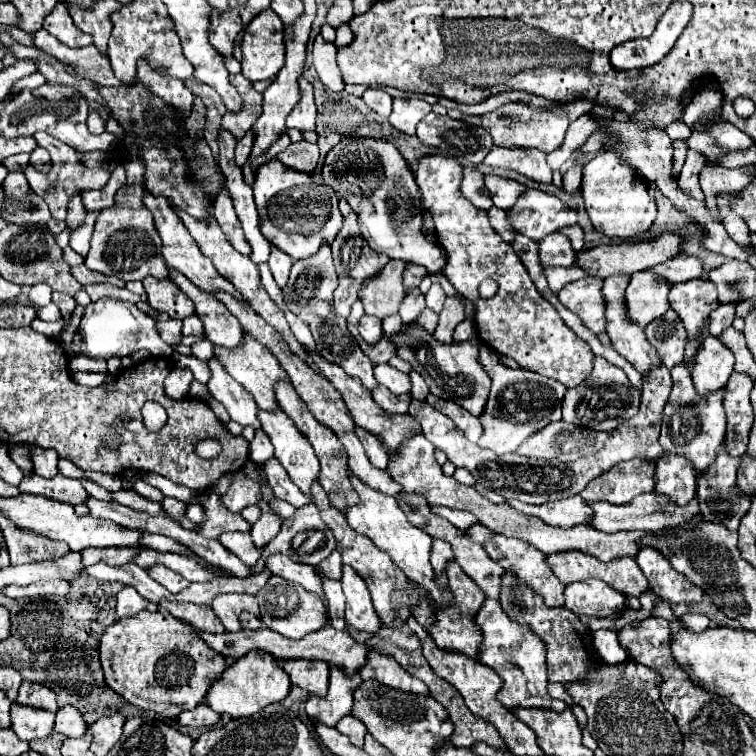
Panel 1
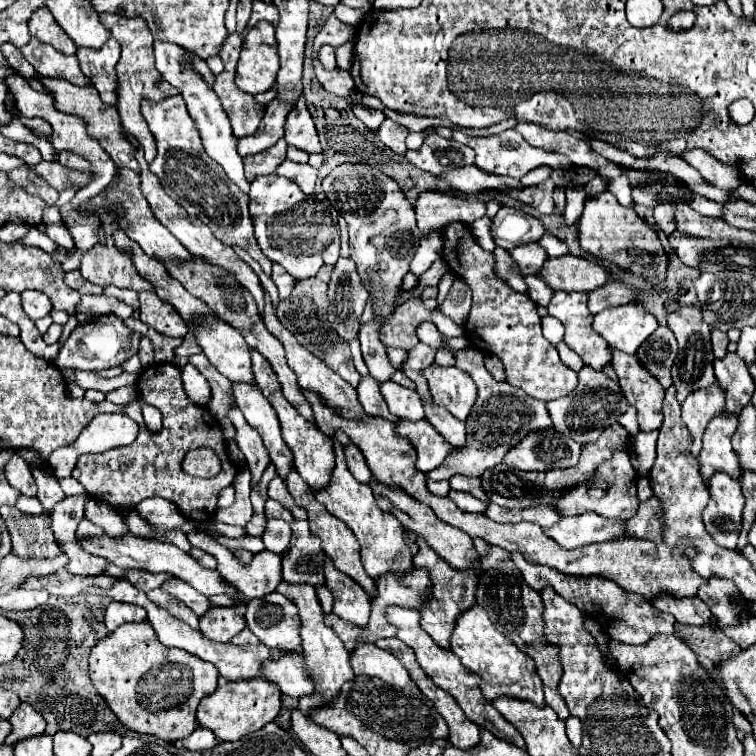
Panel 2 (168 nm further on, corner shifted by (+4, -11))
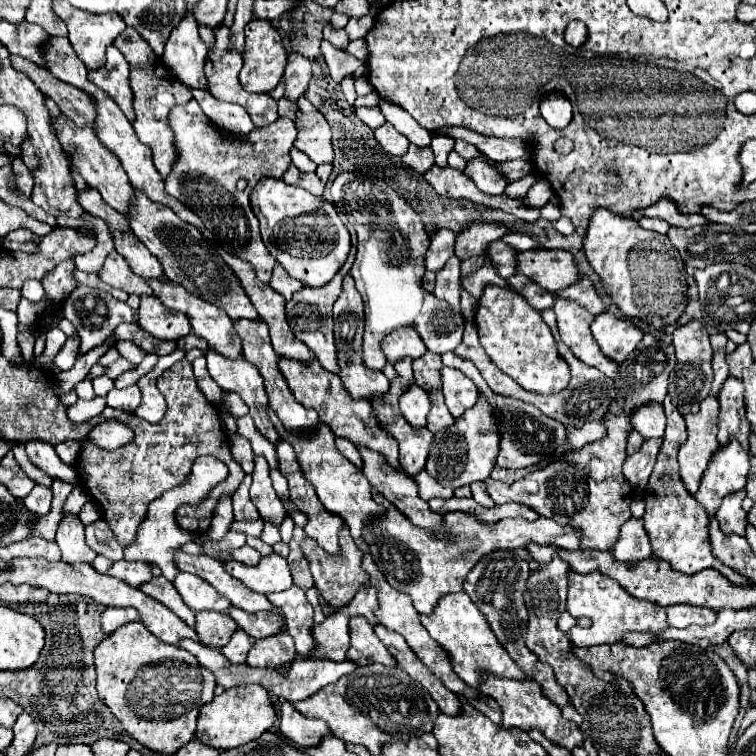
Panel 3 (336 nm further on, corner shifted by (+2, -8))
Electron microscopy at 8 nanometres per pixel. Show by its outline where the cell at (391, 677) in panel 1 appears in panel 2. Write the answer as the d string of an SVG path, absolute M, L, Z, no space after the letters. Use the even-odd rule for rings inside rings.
M357 643L355 651L349 653L351 669L355 675L375 675L385 683L403 687L411 681L407 669L389 651L379 649L375 643Z

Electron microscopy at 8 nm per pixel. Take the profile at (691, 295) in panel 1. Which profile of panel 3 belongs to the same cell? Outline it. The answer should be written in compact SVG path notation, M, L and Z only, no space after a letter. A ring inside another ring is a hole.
M689 320L685 326L675 328L673 332L673 346L675 346L675 372L669 378L669 396L681 414L697 412L699 402L709 396L711 382L713 382L713 368L711 368L711 344L705 326L699 320Z

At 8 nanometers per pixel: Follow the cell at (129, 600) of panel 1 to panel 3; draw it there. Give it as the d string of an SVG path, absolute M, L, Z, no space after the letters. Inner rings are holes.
M105 608L105 612L101 614L101 626L105 634L115 632L119 626L137 620L137 610L135 608Z

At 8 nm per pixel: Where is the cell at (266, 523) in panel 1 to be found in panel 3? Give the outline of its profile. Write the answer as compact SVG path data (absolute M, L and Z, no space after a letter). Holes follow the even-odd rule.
M275 552L271 556L263 556L257 566L245 566L237 560L229 560L225 562L225 570L259 594L281 592L293 584L287 560Z

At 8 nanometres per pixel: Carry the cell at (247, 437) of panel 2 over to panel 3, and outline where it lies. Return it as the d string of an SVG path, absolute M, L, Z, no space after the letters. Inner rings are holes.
M255 454L253 460L255 460L255 470L253 470L253 482L251 482L251 500L257 506L263 520L269 520L279 526L287 512L271 486L269 464L261 454Z

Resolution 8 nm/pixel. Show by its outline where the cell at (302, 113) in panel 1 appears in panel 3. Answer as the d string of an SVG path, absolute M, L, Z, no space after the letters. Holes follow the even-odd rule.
M305 96L297 100L297 106L299 110L295 118L295 126L297 126L295 148L305 152L315 164L331 162L333 148L331 148L331 128L327 120Z

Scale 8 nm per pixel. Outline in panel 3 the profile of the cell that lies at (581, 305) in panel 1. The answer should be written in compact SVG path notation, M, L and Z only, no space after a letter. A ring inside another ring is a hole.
M563 296L555 298L553 310L557 314L557 326L559 326L561 342L581 362L599 368L609 378L619 378L621 364L617 364L615 360L609 360L609 356L605 356L601 352L599 344L593 340L593 334L591 334L589 326L591 326L595 316L591 312L587 312L575 300L569 300L569 298L563 298Z

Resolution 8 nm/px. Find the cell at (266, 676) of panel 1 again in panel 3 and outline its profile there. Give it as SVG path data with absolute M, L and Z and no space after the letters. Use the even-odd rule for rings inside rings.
M243 684L243 686L223 690L219 696L215 696L211 702L207 702L201 708L195 738L219 750L229 750L259 738L265 730L273 726L275 720L277 720L277 712L269 692L261 684Z

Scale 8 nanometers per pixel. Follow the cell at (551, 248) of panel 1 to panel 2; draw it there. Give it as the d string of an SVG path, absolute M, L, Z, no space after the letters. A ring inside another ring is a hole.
M531 243L531 247L515 247L509 251L511 259L517 263L521 275L537 275L547 261L547 253L537 243Z

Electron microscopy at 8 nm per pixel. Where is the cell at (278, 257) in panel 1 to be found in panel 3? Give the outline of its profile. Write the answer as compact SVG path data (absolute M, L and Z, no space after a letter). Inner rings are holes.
M275 264L273 268L273 276L271 276L271 282L269 282L271 288L275 288L279 294L283 294L285 300L289 300L293 296L293 292L297 292L303 284L295 278L291 278L285 268L281 268L281 264Z

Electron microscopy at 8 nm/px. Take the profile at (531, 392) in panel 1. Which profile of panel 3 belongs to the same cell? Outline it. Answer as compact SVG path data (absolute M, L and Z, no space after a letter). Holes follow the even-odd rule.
M479 396L477 404L465 412L453 428L447 428L441 434L435 434L435 444L431 446L429 460L425 470L441 484L449 488L459 488L473 484L477 480L487 480L491 476L491 470L495 468L499 444L501 444L501 430L497 424L483 424L483 420L491 418L491 404L485 396ZM467 446L467 452L465 452ZM467 454L467 458L465 458Z

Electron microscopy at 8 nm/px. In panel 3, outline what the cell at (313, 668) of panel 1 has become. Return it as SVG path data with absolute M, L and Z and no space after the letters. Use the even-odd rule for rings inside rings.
M287 632L269 636L265 640L257 640L253 644L253 652L249 652L247 656L249 666L283 670L283 674L289 672L289 666L293 660L295 660L293 638Z

